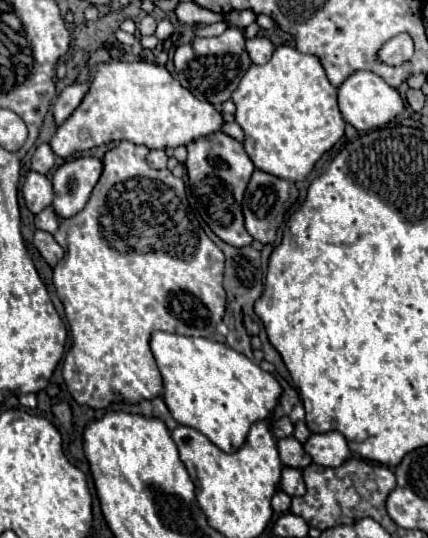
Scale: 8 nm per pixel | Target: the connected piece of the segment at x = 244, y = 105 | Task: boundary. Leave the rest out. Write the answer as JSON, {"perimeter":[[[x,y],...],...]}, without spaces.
{"perimeter":[[[278,46],[268,64],[252,64],[240,80],[232,100],[236,104],[236,122],[246,134],[244,148],[258,170],[286,178],[290,182],[306,180],[314,164],[344,136],[344,118],[338,108],[336,88],[330,84],[322,62],[314,54],[302,54],[292,46]]]}

